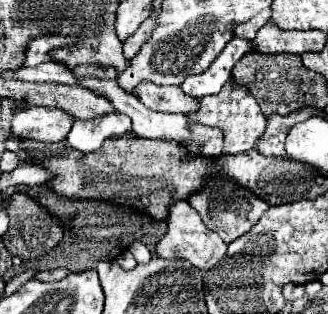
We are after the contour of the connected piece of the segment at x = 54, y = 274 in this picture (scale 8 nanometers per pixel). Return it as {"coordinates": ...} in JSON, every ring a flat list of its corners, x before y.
{"coordinates":[[59,267,59,269,49,269,49,271,41,271,41,273,37,273,35,277,39,279,39,281,61,281,63,277,67,277,71,271,69,269,63,269,63,267]]}

